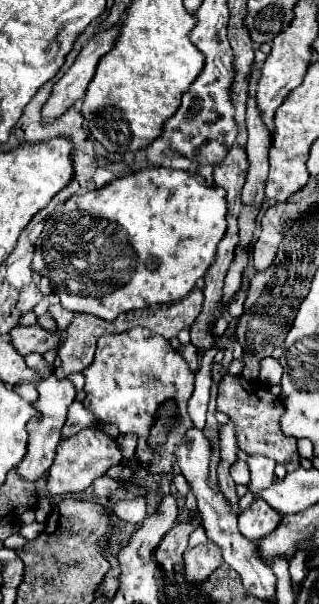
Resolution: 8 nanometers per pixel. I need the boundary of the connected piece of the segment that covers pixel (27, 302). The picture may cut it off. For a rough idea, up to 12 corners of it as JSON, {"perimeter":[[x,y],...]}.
{"perimeter":[[33,272],[33,282],[21,290],[17,308],[23,312],[33,310],[41,300],[39,272]]}

